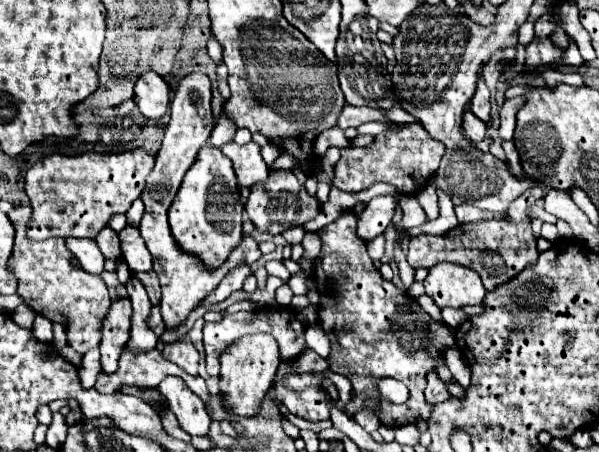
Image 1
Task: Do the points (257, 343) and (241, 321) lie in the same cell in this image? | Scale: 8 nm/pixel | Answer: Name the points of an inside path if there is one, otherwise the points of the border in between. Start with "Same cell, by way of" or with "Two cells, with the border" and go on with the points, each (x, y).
Two cells, with the border (226, 347), (232, 344), (232, 342), (236, 342), (238, 338), (245, 337), (245, 335), (267, 332), (267, 334), (272, 334), (279, 344), (280, 360)

